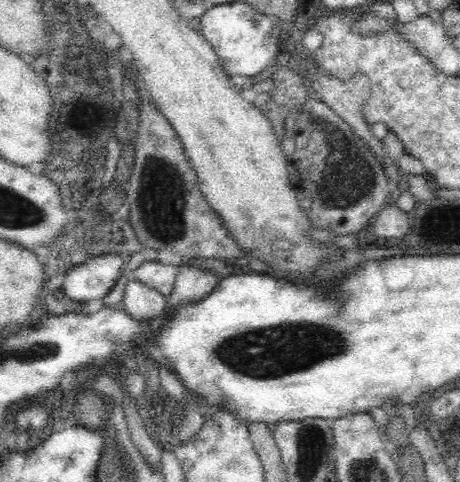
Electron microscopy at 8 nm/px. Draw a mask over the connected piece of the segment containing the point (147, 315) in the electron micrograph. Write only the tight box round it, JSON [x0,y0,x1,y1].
[123,279,167,321]

